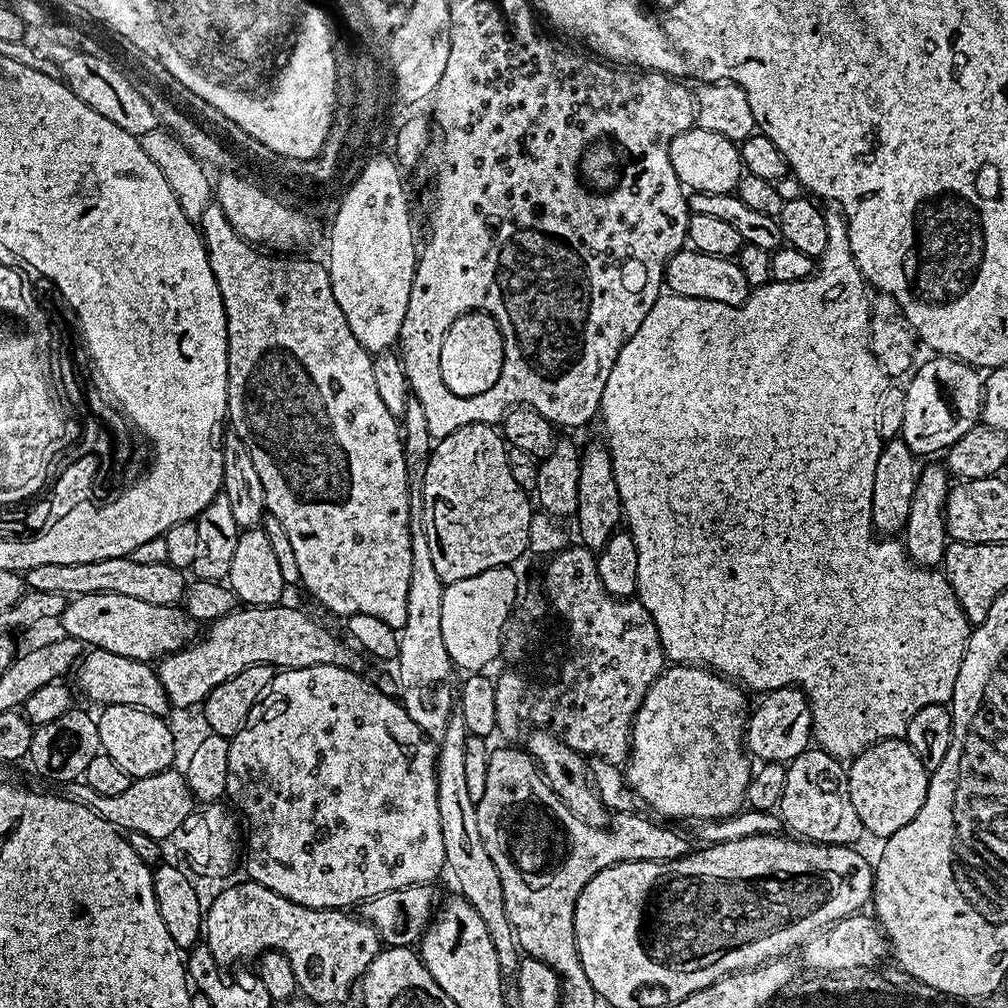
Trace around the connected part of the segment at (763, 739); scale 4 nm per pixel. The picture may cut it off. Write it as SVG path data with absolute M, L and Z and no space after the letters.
M779 688L767 693L756 709L751 709L746 720L746 748L760 762L791 762L798 754L808 751L814 740L812 730L812 707L801 688Z

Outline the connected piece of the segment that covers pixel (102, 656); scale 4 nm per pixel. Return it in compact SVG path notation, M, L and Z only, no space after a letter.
M97 648L89 651L75 669L75 687L85 692L92 700L104 700L108 704L129 704L146 710L155 716L167 717L170 712L168 695L160 681L159 671L147 660L122 658L122 654L110 654Z

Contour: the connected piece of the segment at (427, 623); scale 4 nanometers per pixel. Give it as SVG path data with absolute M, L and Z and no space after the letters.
M416 399L407 401L402 417L402 439L404 442L404 461L408 471L408 525L412 535L412 565L410 566L410 590L406 594L406 622L398 632L398 651L395 663L400 663L394 671L398 689L398 699L406 714L429 738L438 738L444 732L446 722L454 715L454 686L448 679L454 673L454 665L442 642L442 594L446 587L434 571L430 558L430 546L426 546L424 533L424 498L416 489L424 483L429 455L434 447L434 437L428 433L426 416Z

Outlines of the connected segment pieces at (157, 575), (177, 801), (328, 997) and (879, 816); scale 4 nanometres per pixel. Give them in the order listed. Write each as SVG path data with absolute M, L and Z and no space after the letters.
M131 556L106 558L77 564L51 564L34 566L26 574L26 584L31 591L46 594L62 593L69 598L82 594L126 594L126 598L138 598L141 602L179 605L186 595L185 573L173 564L143 564L134 562Z
M169 770L150 774L149 776L138 776L133 779L122 794L110 794L103 796L83 782L72 782L67 785L66 795L70 800L77 800L80 804L90 806L90 810L97 812L106 822L115 824L117 828L125 833L137 832L146 834L150 838L164 842L168 836L174 834L182 822L186 821L188 815L194 811L194 797L185 773L183 771Z
M241 879L241 884L232 884L229 888L224 888L212 900L212 905L207 905L204 914L204 931L202 933L202 944L210 950L210 954L214 958L214 962L218 962L222 966L232 966L235 960L255 961L264 952L280 952L290 960L290 970L294 970L294 978L296 979L296 987L301 993L305 992L310 999L316 1004L340 1004L352 992L352 987L357 987L358 981L363 977L364 971L370 966L370 962L374 962L374 958L380 953L382 941L380 935L376 933L375 928L368 923L367 920L359 915L348 916L347 911L338 908L311 908L310 906L302 906L298 902L290 902L290 898L282 898L278 894L274 894L274 890L270 890L266 886L262 886L257 880Z
M889 738L871 744L866 750L852 757L846 768L846 779L850 790L850 802L862 818L865 833L872 832L879 838L887 838L902 830L926 802L930 774L918 762L918 756L907 739Z

